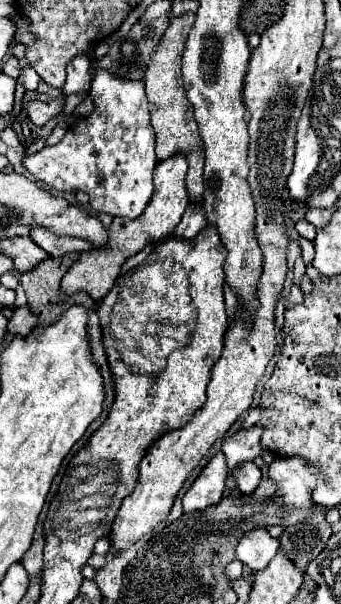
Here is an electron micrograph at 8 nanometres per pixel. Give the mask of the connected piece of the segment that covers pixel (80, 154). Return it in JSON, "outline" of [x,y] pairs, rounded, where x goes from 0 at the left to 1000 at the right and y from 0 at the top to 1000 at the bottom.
{"outline":[[[290,114],[273,127],[267,164],[279,171],[279,184],[261,194],[226,197],[220,210],[208,207],[191,227],[155,240],[126,243],[120,250],[67,263],[73,280],[167,320],[226,320],[249,316],[261,323],[261,339],[279,353],[314,353],[326,359],[372,359],[402,363],[431,343],[449,323],[449,283],[460,273],[455,263],[455,220],[437,207],[437,174],[425,157],[419,134],[361,134],[331,127],[320,118]]]}

